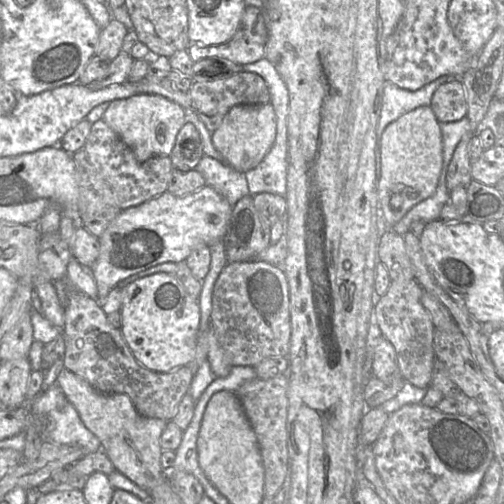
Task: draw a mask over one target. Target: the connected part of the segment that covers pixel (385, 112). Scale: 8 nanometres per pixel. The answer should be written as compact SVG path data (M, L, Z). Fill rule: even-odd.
M442 76L414 91L402 89L390 82L384 82L379 104L377 144L380 135L391 122L418 107L430 106L436 89L446 82L455 80L461 81L461 77Z

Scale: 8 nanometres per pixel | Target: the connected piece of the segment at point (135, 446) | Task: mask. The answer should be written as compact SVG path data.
M66 369L58 374L55 384L75 407L86 428L101 443L101 450L86 455L66 469L86 476L95 472L110 475L117 470L144 490L154 501L153 490L158 480L163 478L159 465L163 452L160 438L168 421L141 416L127 395L99 393L84 379Z

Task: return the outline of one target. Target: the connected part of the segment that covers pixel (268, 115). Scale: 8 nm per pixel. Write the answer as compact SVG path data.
M270 103L237 105L228 111L219 127L212 132L212 141L227 165L246 173L257 167L264 159L275 142L276 132L276 115Z

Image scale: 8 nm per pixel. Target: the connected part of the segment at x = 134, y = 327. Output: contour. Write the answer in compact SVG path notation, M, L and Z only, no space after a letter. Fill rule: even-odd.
M156 273L122 289L122 336L143 367L169 373L188 365L196 356L201 313L198 297L190 296L172 274Z

